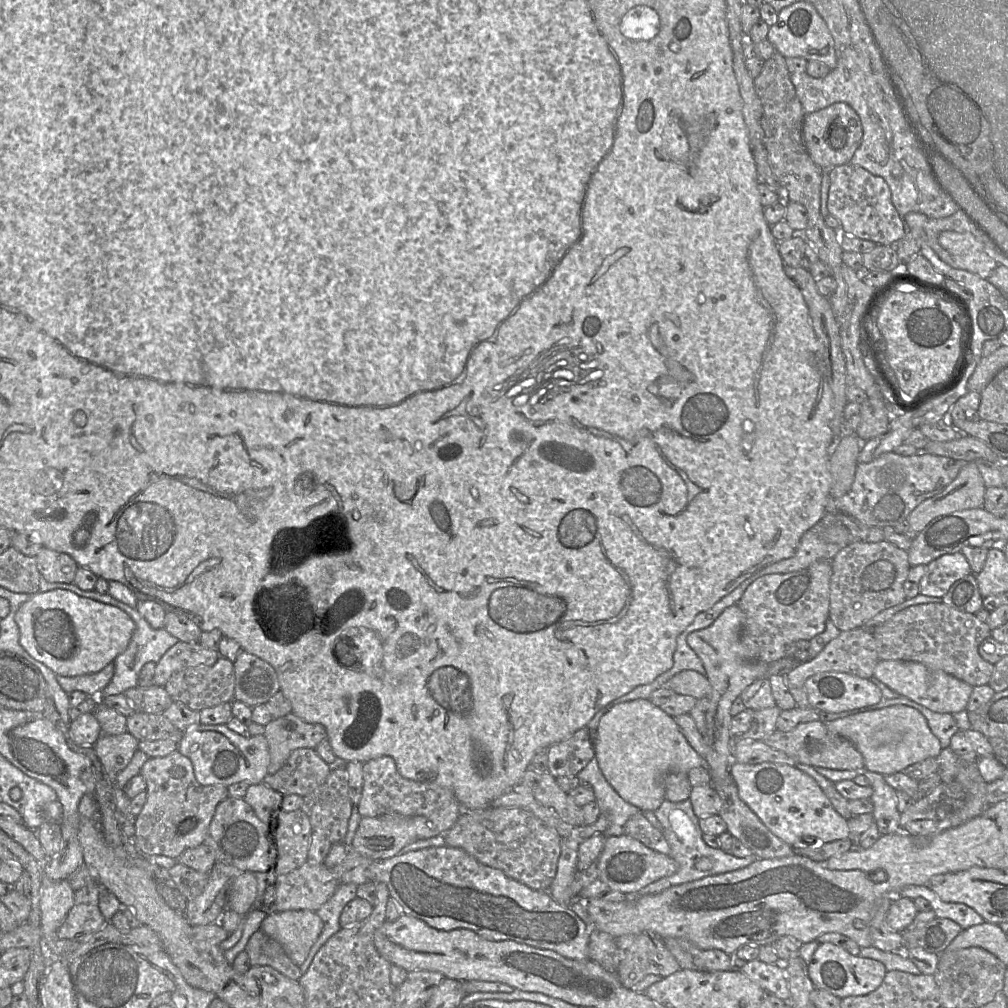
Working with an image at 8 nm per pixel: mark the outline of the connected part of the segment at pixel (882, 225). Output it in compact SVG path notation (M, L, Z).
M851 163L835 166L829 171L829 176L831 185L827 206L830 214L841 222L842 231L864 240L873 241L878 245L896 245L904 237L907 232L905 222L894 207L890 188L882 177L873 175L863 167Z

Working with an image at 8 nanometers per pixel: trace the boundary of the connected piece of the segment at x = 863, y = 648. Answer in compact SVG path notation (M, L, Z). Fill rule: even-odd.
M856 628L848 631L841 631L840 634L830 641L824 649L811 661L800 663L785 676L785 683L793 696L798 708L811 708L808 695L805 690L806 680L822 672L843 672L865 679L871 679L873 671L879 662L876 641L872 630Z

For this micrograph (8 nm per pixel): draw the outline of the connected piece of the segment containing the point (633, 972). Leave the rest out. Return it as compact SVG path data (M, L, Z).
M590 928L588 958L614 974L628 989L632 989L648 975L659 975L664 978L681 969L675 957L663 944L662 939L647 933L613 936Z

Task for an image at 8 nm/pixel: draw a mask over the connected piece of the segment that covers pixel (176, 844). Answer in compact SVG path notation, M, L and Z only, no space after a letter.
M175 750L160 758L148 758L140 769L146 782L146 802L135 818L133 843L144 856L177 859L183 851L204 842L217 805L228 798L225 786L203 786L195 778L193 765Z

